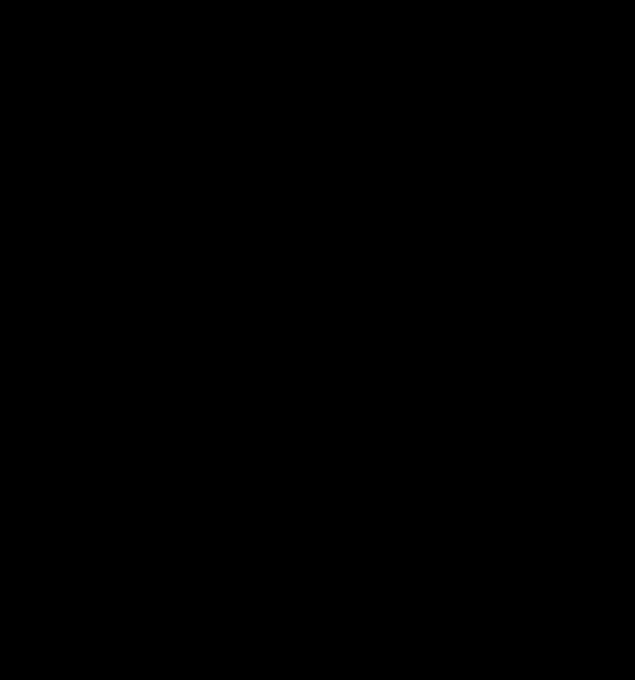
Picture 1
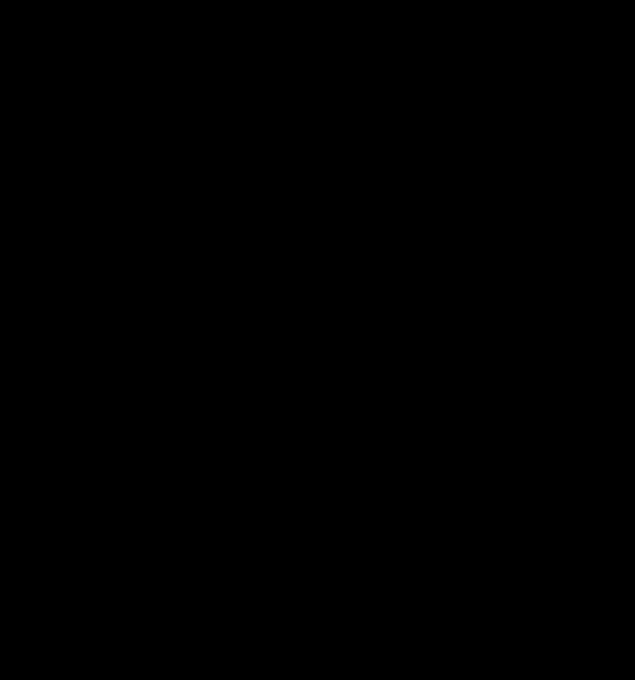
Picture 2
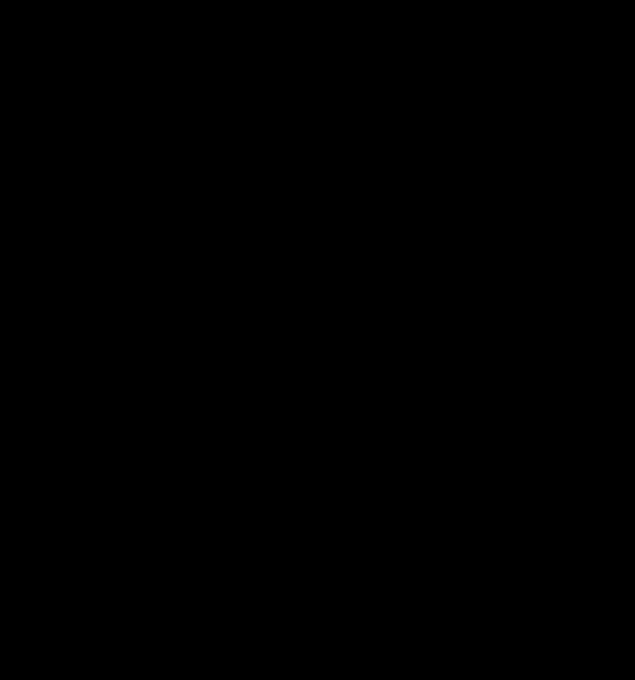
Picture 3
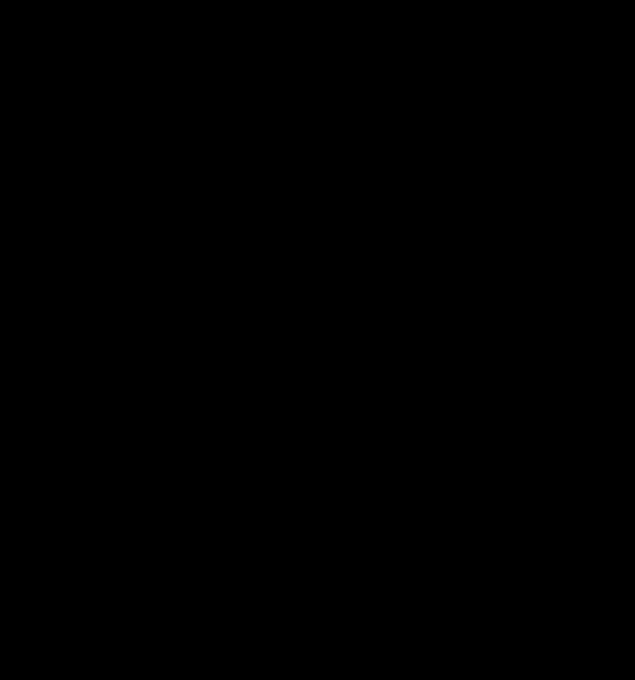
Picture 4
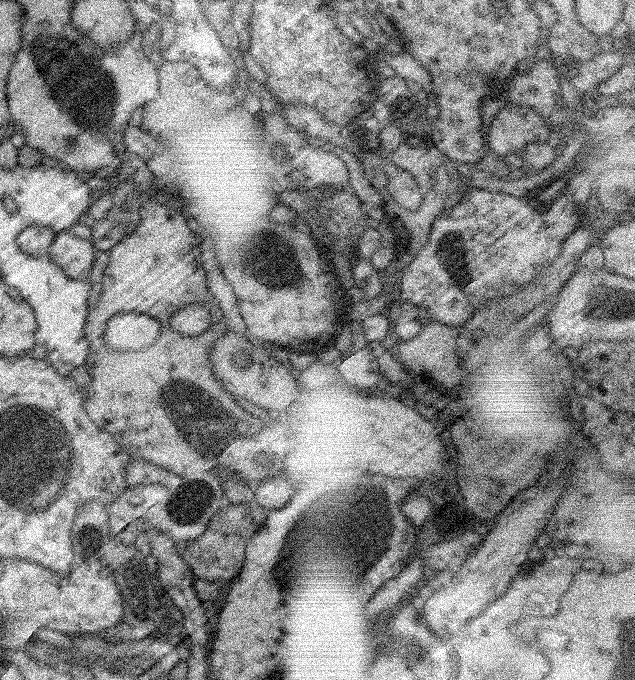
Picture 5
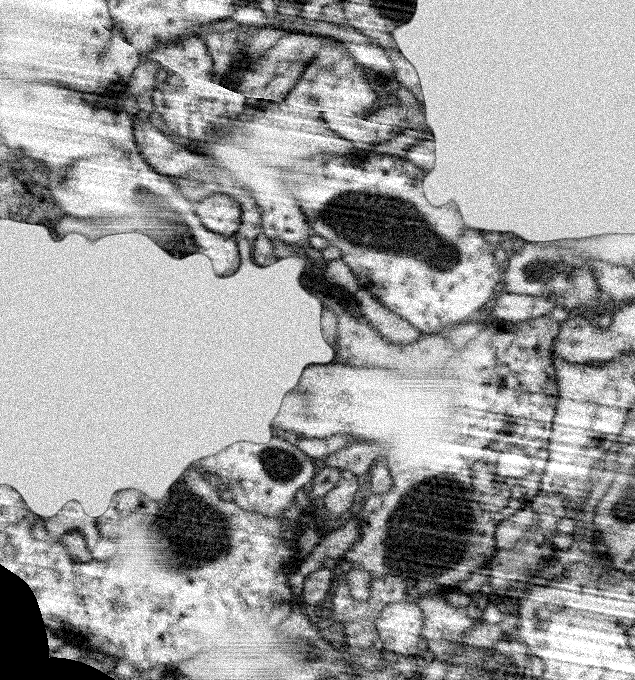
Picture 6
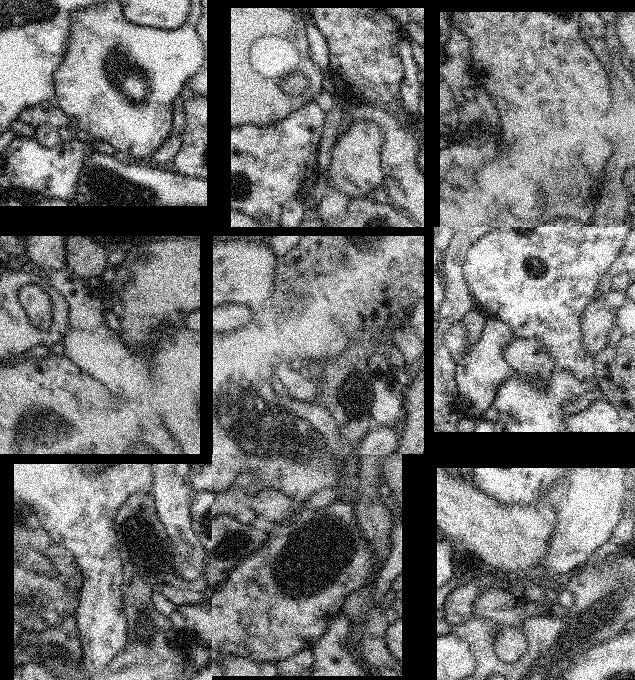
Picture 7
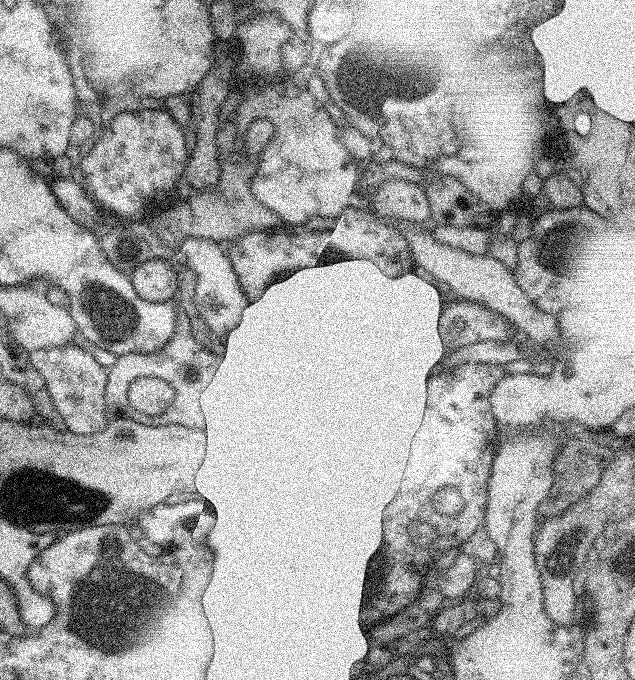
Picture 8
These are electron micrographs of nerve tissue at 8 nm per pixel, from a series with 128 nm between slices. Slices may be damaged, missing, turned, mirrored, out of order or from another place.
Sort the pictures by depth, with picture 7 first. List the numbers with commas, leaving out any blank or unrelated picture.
7, 5, 6, 8

